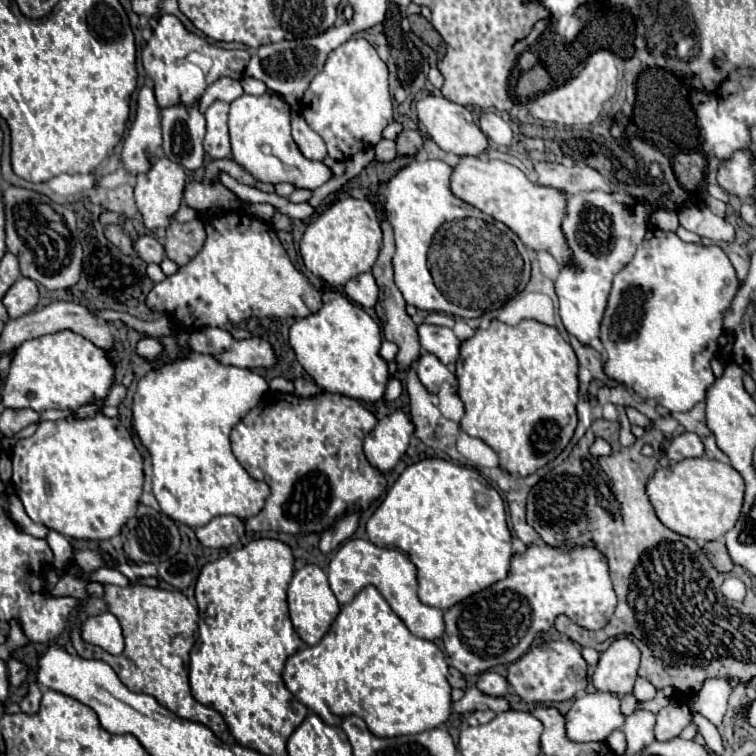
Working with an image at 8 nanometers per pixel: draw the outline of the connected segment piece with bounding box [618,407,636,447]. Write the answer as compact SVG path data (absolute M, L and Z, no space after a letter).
M618 407L620 409L620 443L624 445L624 447L630 447L630 445L634 445L636 443L636 437L632 435L632 431L630 431L630 421L628 421L628 417L626 417L626 413L624 413L624 407Z

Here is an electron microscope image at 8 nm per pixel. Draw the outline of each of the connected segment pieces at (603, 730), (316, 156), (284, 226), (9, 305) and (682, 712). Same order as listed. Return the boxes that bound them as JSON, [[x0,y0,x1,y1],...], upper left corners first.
[[566,693,624,743],[292,113,326,161],[270,209,292,233],[2,277,38,319],[654,701,692,741]]

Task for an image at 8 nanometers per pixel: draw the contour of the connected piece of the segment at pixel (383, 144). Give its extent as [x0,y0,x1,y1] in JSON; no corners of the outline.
[374,139,396,163]

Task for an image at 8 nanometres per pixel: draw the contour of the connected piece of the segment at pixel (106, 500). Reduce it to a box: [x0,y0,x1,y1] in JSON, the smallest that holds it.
[12,411,144,541]

